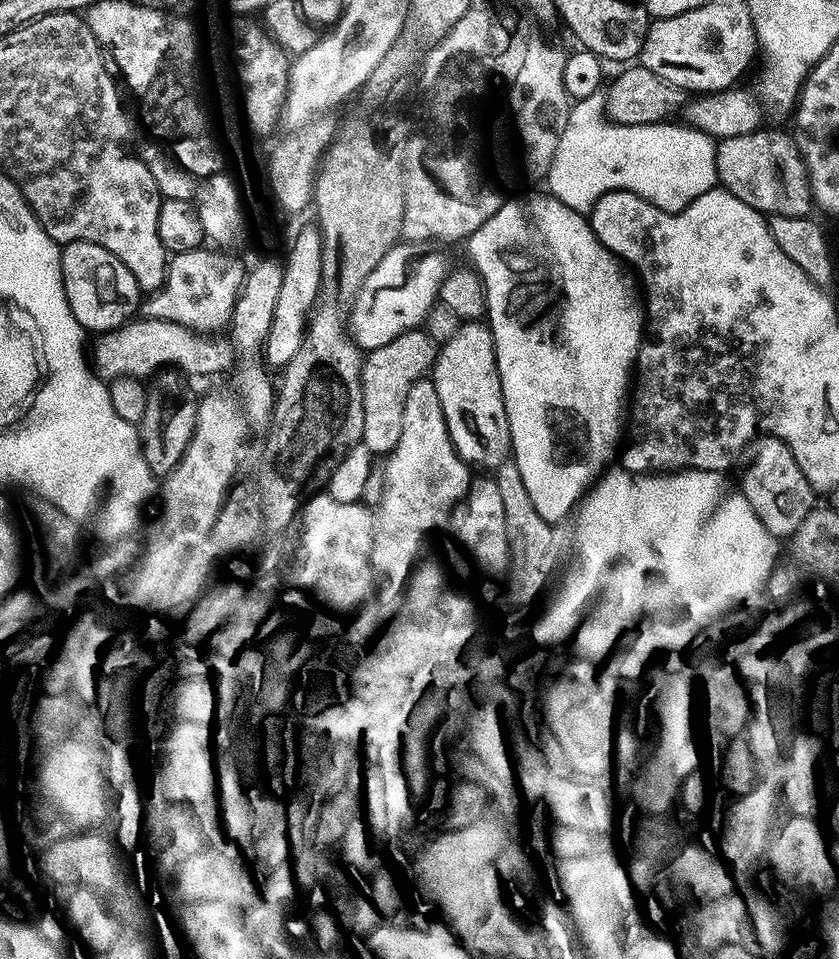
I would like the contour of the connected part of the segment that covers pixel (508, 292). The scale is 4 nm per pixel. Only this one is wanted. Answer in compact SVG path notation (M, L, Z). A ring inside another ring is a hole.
M543 194L544 196L520 196L517 200L509 199L500 209L498 209L492 217L486 222L482 222L482 226L478 226L478 230L473 232L471 236L468 237L466 241L466 247L468 247L468 260L467 263L471 265L477 276L480 277L480 281L484 283L484 293L488 299L488 311L486 313L487 323L492 329L492 337L494 342L498 346L498 374L500 375L500 381L502 382L502 394L504 395L504 405L506 406L506 414L508 415L508 439L510 441L510 460L515 464L518 473L521 474L522 484L526 488L526 492L530 496L530 501L534 504L534 509L538 510L538 514L542 518L548 520L549 522L557 522L556 520L567 521L569 517L573 515L574 509L579 505L580 501L584 499L585 492L604 475L606 469L609 467L608 464L613 463L614 457L618 452L618 445L622 440L622 420L620 424L620 403L625 403L626 397L630 392L630 377L634 372L634 365L636 362L636 355L640 352L640 345L642 343L642 333L646 328L646 312L636 301L636 292L634 289L628 285L628 280L624 276L620 276L620 268L622 269L622 264L617 257L613 256L609 252L607 246L600 243L600 240L594 234L591 223L581 213L570 210L570 206L566 206L560 200L557 200L555 196L551 194Z

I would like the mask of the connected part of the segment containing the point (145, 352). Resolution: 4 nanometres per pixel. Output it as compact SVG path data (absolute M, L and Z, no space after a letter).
M147 316L128 321L123 327L105 332L95 340L97 342L94 350L92 349L92 364L96 374L104 380L120 377L142 380L165 368L178 369L190 378L210 376L231 371L236 362L230 343L210 342L211 339L203 338L203 335L187 330L177 323Z

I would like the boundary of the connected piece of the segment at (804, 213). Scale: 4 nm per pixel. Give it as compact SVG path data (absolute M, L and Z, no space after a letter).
M751 132L726 138L716 145L716 178L730 194L742 198L754 211L769 217L807 217L814 205L808 190L804 159L795 139L784 132Z

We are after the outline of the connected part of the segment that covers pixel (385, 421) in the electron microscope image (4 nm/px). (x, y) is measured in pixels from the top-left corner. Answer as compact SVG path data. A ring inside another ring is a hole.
M426 331L404 332L394 342L378 346L364 356L362 382L362 434L361 441L373 457L384 458L398 446L402 434L402 414L406 410L406 394L416 380L423 380L431 373L436 362L438 344Z

